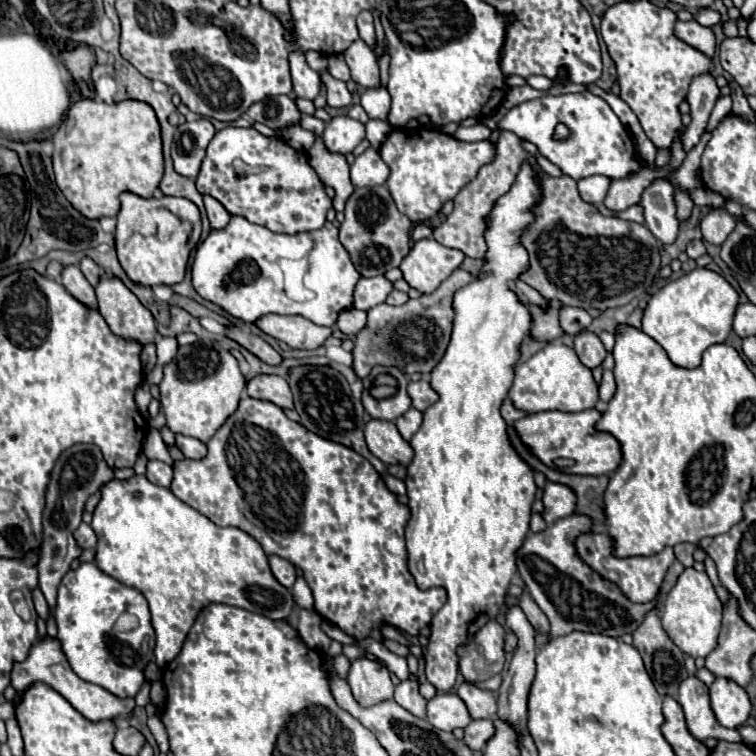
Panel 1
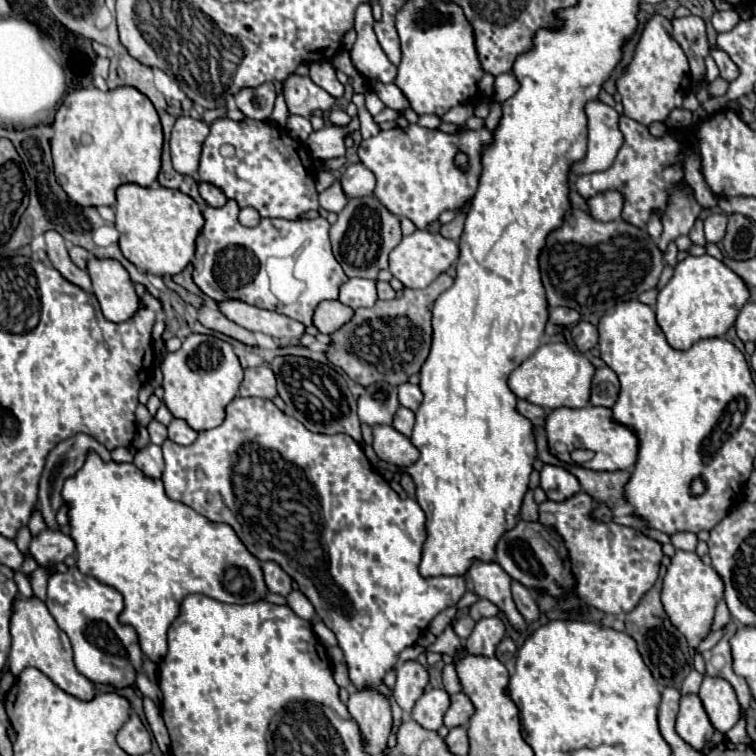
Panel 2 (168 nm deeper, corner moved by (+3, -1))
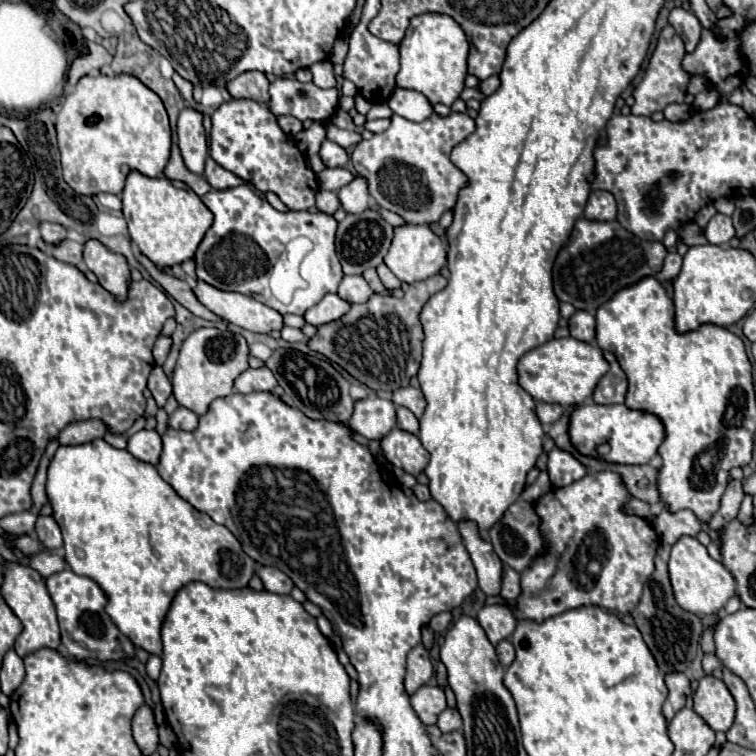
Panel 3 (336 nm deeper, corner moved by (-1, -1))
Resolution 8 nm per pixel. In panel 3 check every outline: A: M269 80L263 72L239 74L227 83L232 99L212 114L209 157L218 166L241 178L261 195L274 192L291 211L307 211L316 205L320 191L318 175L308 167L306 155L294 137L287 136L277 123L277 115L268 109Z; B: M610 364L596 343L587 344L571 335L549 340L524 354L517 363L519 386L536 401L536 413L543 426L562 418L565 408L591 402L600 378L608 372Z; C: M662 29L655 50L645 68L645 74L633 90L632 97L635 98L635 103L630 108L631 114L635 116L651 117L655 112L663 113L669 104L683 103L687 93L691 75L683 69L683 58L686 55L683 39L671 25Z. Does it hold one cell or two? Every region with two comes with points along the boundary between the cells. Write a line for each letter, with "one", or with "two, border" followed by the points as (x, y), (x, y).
A: two, border (232, 98), (252, 99), (267, 105)
B: two, border (536, 401), (558, 403), (565, 407)
C: one

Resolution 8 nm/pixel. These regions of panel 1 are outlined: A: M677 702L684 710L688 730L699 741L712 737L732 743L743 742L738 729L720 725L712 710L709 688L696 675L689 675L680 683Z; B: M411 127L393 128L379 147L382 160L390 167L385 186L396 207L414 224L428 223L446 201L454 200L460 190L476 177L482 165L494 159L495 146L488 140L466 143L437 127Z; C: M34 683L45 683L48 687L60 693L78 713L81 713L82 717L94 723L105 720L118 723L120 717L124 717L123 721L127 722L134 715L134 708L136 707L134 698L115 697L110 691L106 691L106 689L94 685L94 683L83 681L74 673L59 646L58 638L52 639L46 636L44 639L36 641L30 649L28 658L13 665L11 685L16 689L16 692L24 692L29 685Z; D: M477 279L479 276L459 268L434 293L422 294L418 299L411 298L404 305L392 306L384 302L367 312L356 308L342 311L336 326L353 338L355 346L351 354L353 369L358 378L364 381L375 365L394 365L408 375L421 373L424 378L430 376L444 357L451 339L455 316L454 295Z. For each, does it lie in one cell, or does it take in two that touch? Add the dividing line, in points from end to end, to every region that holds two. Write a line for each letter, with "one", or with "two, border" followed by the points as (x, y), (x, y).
A: one
B: one
C: one
D: two, border (367, 312), (365, 326), (352, 337)

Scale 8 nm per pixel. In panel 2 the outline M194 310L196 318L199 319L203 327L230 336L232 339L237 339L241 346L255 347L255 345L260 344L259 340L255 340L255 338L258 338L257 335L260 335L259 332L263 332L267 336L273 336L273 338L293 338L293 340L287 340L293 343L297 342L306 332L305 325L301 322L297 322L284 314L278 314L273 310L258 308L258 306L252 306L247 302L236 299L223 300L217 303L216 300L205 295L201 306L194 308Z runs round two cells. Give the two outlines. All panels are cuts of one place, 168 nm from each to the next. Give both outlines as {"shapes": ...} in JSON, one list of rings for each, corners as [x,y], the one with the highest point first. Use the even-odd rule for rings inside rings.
{"shapes":[[[[207,295],[203,296],[201,306],[194,308],[194,310],[196,318],[199,319],[203,327],[237,339],[241,346],[255,347],[260,344],[259,340],[255,340],[258,338],[257,334],[231,322],[224,314],[220,313],[218,303],[213,298],[209,298]]],[[[223,300],[218,302],[218,308],[228,320],[257,335],[263,332],[273,338],[293,338],[287,341],[295,343],[306,332],[305,325],[301,322],[241,300]]]]}

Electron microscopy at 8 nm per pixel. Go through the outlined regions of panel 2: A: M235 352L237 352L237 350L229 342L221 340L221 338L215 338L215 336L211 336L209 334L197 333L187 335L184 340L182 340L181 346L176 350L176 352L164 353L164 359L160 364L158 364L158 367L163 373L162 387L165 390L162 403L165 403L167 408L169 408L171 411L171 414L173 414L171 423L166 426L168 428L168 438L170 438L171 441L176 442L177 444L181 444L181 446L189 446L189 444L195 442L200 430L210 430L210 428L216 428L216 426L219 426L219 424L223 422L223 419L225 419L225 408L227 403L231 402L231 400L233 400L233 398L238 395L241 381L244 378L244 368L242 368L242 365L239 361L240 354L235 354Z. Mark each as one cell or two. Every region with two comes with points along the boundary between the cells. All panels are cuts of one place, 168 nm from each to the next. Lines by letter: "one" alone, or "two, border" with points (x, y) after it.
A: two, border (173, 417), (181, 417), (198, 432)

